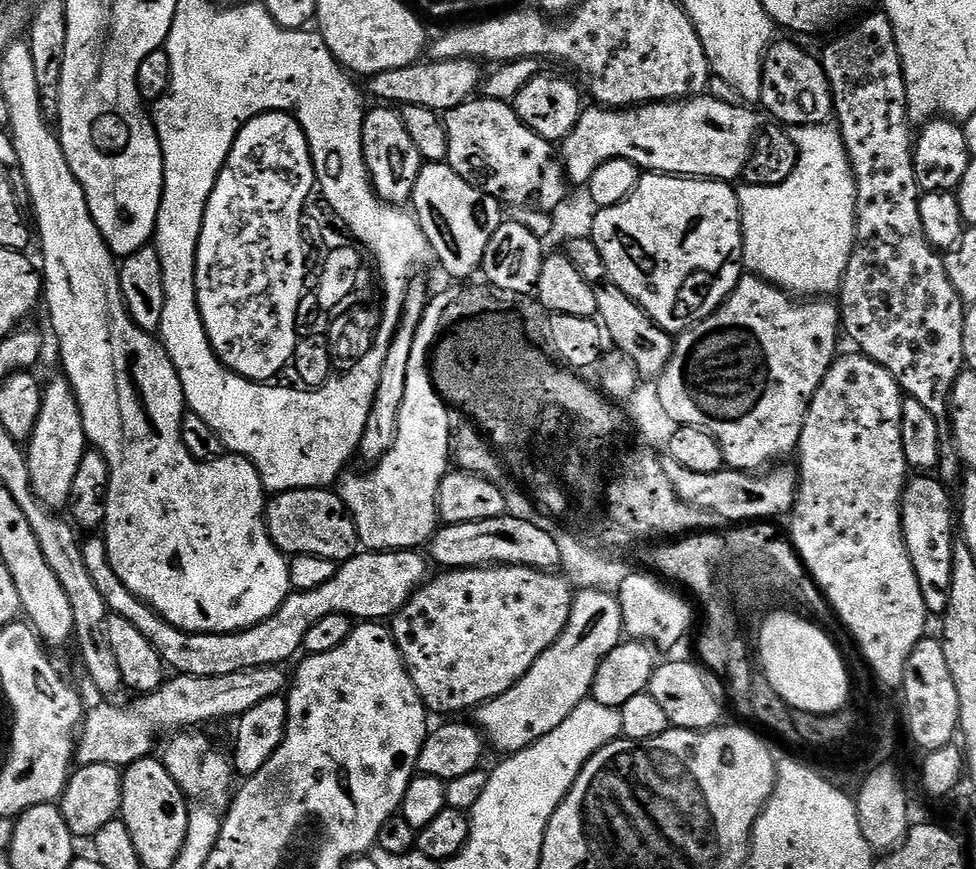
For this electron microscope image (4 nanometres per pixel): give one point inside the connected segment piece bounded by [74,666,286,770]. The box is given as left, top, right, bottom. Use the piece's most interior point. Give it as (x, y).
(114, 736)

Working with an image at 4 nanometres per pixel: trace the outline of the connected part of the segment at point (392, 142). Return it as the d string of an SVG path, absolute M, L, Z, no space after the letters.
M372 107L365 111L362 126L362 150L368 167L368 177L372 179L372 186L376 189L377 196L385 204L407 205L412 199L414 182L418 182L418 174L422 167L418 146L414 146L406 130L406 122L395 107Z

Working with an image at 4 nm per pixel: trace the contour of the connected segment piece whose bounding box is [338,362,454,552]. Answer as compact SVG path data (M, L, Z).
M419 362L409 364L406 394L402 398L402 410L398 410L398 434L394 438L394 446L390 446L388 453L368 473L349 471L338 481L338 495L348 507L348 513L356 523L358 538L365 549L374 552L416 550L427 545L437 532L441 523L438 490L450 471L448 460L450 464L450 453L454 448L451 415L453 413L448 405L436 393L431 371L425 365L423 368Z

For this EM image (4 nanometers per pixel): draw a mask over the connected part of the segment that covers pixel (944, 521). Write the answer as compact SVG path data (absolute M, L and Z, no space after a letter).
M916 474L904 485L904 499L900 501L906 546L922 586L922 598L932 614L943 614L950 602L950 574L954 570L954 550L958 543L954 500L943 487L947 488L935 475Z

